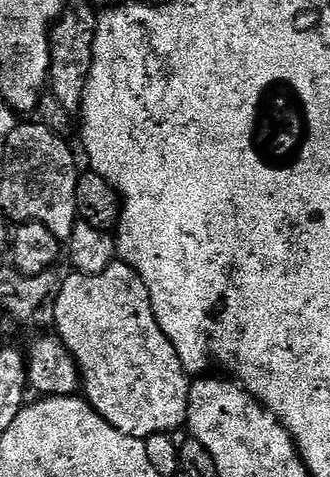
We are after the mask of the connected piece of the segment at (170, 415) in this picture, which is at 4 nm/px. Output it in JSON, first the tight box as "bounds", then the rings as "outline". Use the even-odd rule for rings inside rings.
{"bounds":[52,260,191,440],"outline":[[[115,260],[100,274],[70,274],[64,276],[62,288],[52,302],[54,330],[81,369],[85,401],[106,422],[134,438],[145,440],[150,435],[182,428],[188,418],[191,381],[152,312],[151,296],[143,278],[121,260]]]}

